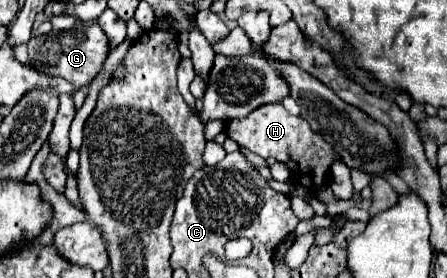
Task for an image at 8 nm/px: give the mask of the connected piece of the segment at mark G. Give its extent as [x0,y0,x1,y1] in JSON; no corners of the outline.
[27,22,109,88]

